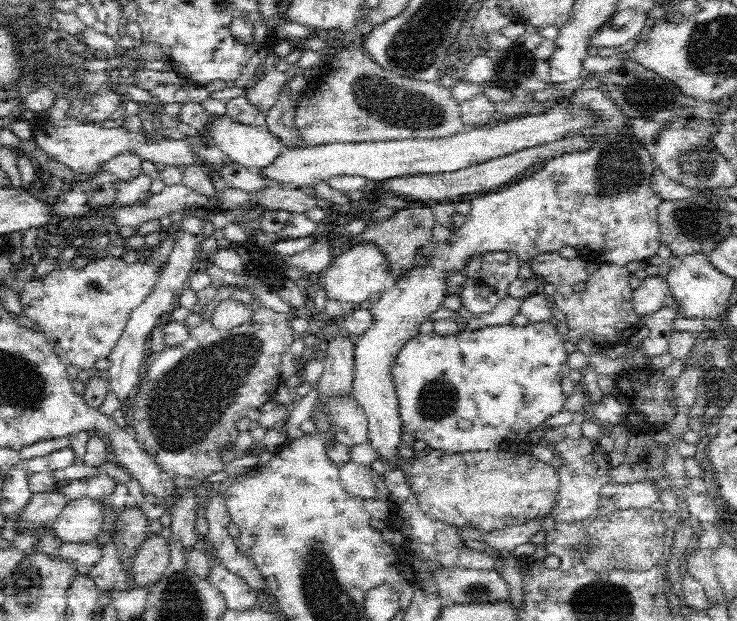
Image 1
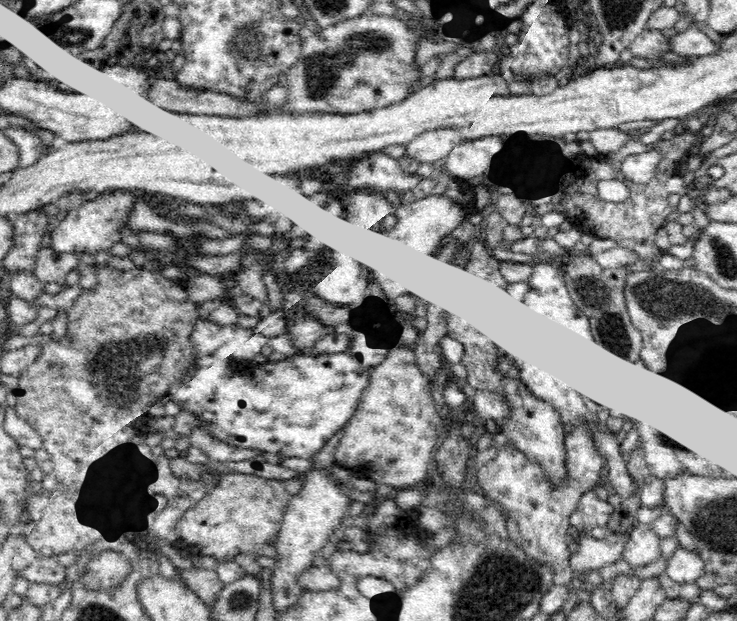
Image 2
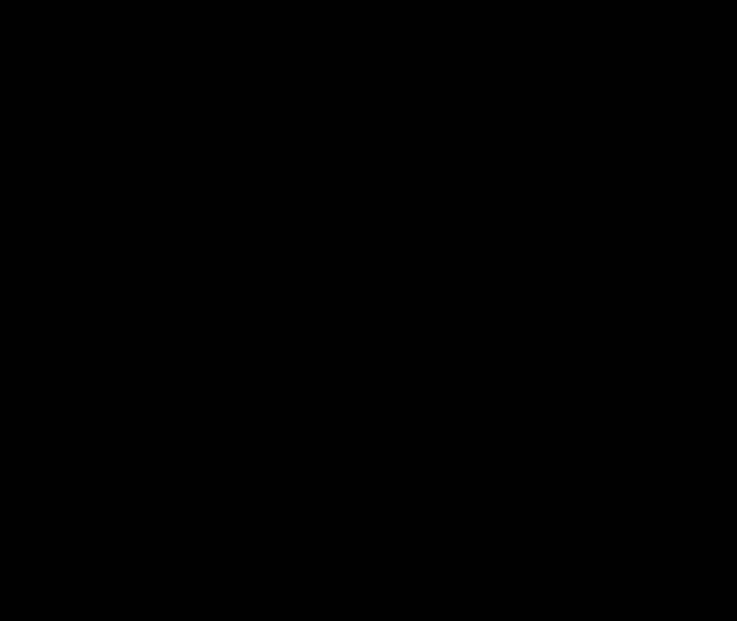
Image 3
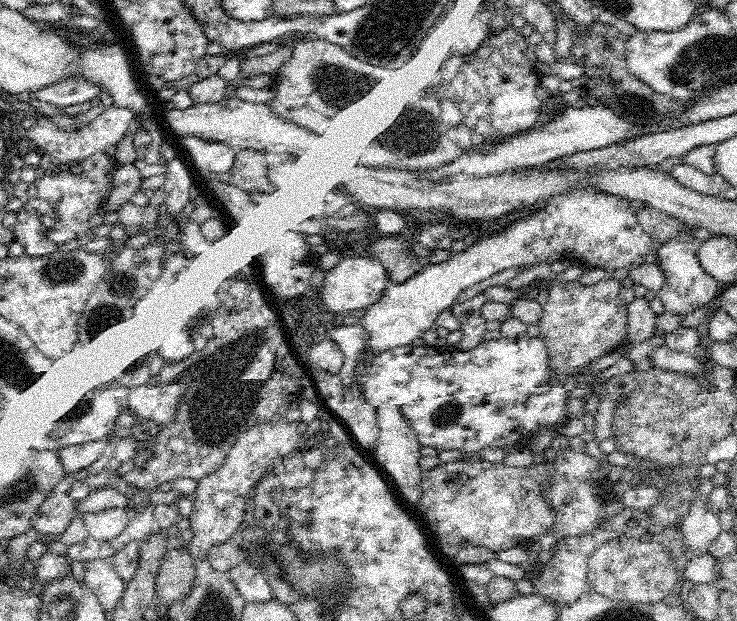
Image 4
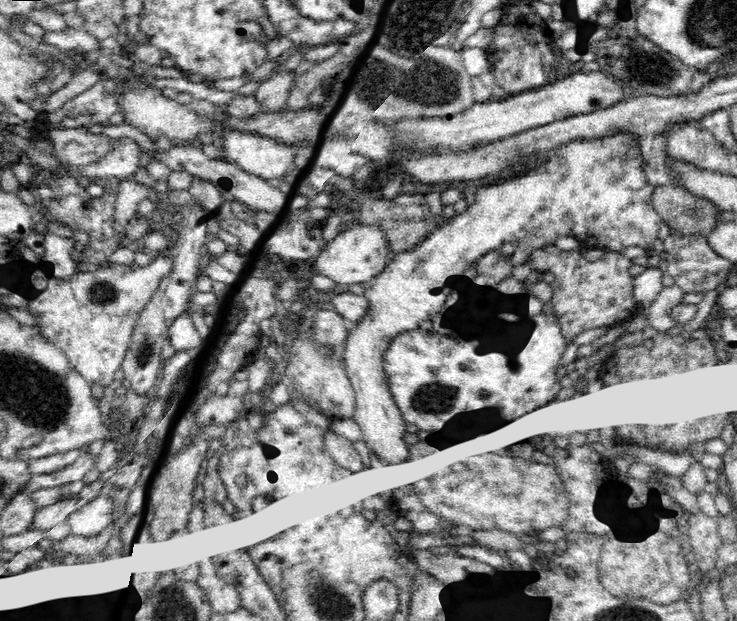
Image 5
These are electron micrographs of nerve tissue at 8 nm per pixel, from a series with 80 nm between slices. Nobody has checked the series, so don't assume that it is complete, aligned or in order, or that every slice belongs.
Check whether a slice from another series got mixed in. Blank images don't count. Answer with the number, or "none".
none

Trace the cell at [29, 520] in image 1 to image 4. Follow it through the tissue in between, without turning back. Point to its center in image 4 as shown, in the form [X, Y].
[106, 498]

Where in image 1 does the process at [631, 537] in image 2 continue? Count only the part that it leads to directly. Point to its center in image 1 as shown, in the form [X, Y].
[81, 520]

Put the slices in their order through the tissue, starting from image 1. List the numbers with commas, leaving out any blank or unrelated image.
1, 5, 4, 2

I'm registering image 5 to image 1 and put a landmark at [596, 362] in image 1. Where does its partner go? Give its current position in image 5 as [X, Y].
[594, 346]

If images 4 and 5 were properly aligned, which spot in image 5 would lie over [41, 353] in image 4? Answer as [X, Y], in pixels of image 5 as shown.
[84, 385]

